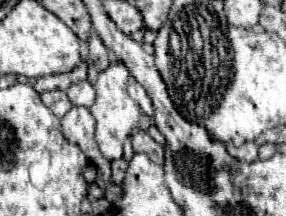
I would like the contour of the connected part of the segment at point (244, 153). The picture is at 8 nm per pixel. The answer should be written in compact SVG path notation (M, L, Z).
M230 142L230 144L226 144L226 150L230 152L230 156L234 156L240 162L256 162L258 160L258 148L254 142L246 142L242 146L234 146Z

